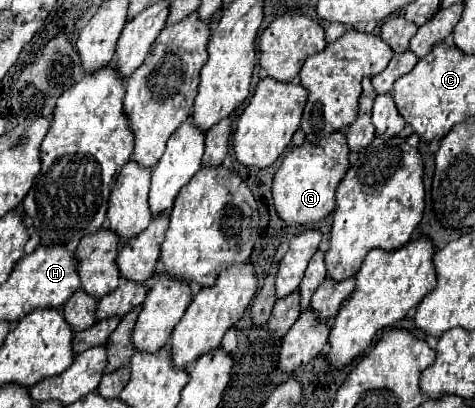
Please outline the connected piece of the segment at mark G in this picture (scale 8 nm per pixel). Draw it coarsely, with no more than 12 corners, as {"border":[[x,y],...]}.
{"border":[[343,132],[293,146],[273,178],[287,224],[335,208],[349,170]]}

